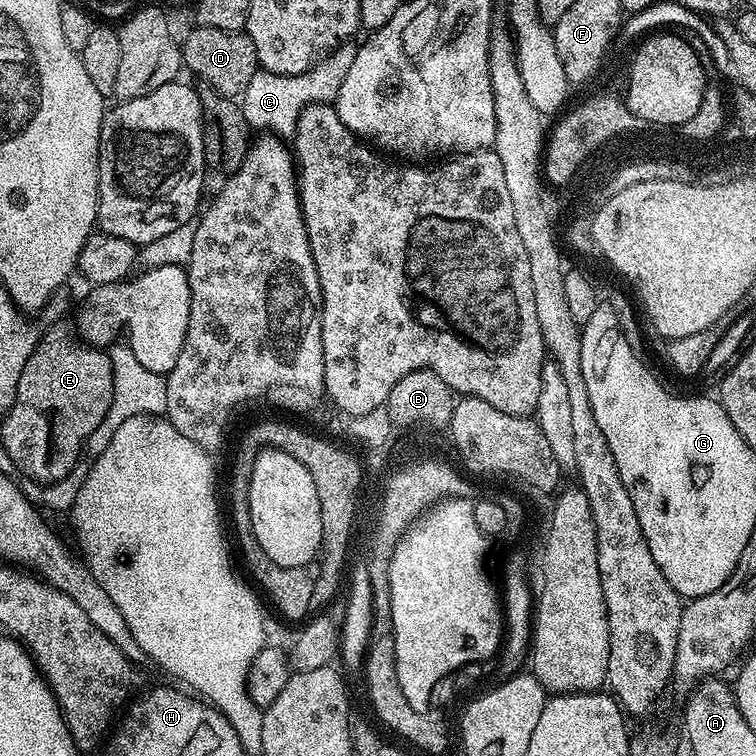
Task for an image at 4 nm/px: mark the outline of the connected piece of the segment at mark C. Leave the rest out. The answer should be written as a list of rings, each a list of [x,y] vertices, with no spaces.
[[[345,42],[329,52],[308,72],[297,76],[279,76],[263,70],[256,71],[242,97],[246,122],[253,130],[267,130],[281,138],[291,137],[304,108],[312,104],[332,104],[338,98],[338,90],[342,90],[342,82],[354,62],[356,49],[355,43]]]

